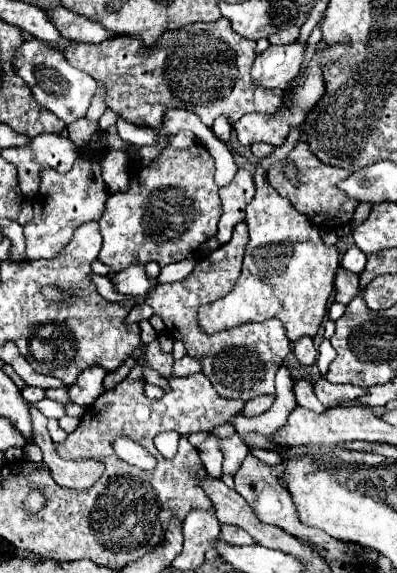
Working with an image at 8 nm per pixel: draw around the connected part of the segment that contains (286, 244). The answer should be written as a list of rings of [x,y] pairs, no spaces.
[[[261,164],[255,168],[255,188],[257,192],[247,206],[245,218],[249,226],[249,244],[241,276],[227,296],[199,308],[199,324],[205,332],[213,334],[245,322],[279,318],[285,324],[291,342],[301,336],[315,336],[333,294],[333,276],[339,268],[339,248],[327,246],[319,228],[299,214],[287,198],[279,196],[279,192],[269,184],[267,172]]]

